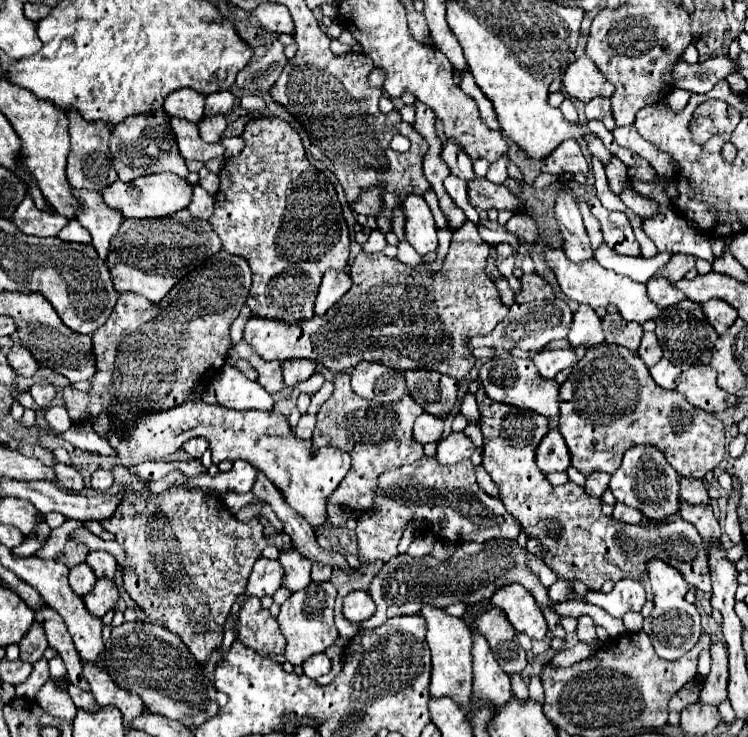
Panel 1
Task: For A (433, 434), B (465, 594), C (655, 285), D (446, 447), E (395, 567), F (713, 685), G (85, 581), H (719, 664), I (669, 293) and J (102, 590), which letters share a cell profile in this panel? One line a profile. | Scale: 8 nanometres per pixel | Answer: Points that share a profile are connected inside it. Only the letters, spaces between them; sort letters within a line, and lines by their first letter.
A
B E
C I
D
F H
G
J

